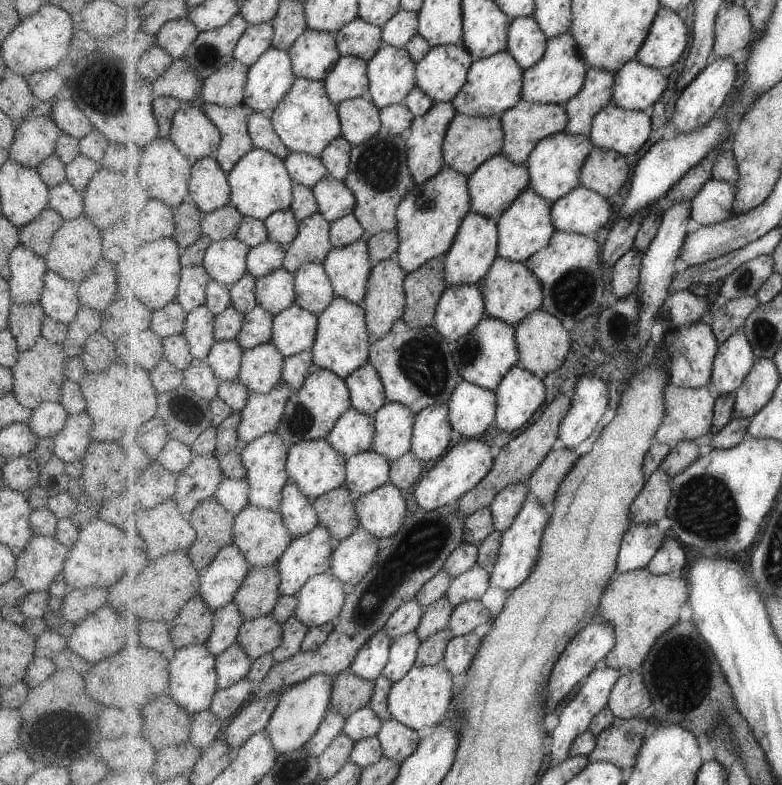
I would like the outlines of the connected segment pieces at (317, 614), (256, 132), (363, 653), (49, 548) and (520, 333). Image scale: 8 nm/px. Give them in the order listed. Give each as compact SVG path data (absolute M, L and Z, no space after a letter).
M331 572L312 576L297 594L297 615L309 628L337 622L346 603L345 583Z
M255 111L250 116L248 128L257 149L275 153L283 160L290 155L291 150L277 134L269 113Z
M385 628L376 632L361 647L355 662L350 666L350 672L365 680L376 681L383 675L383 669L389 662L392 642Z
M33 535L15 557L12 578L27 593L45 591L48 584L60 574L68 550L53 537Z
M541 308L532 312L515 327L520 350L520 365L529 372L544 379L550 372L556 371L566 363L573 348L572 334L557 315Z

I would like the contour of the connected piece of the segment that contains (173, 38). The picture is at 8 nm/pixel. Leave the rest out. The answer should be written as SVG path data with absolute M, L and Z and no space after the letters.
M189 17L175 19L167 23L152 41L161 45L175 60L183 59L199 33L200 30Z

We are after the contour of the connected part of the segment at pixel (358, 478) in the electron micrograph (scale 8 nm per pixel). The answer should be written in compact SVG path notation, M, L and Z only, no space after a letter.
M375 448L350 456L346 460L346 484L355 497L390 482L391 460Z

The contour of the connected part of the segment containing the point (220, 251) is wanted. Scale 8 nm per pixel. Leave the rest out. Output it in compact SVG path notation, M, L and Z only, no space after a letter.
M238 238L212 241L203 266L213 281L232 287L248 273L247 259L251 249Z

